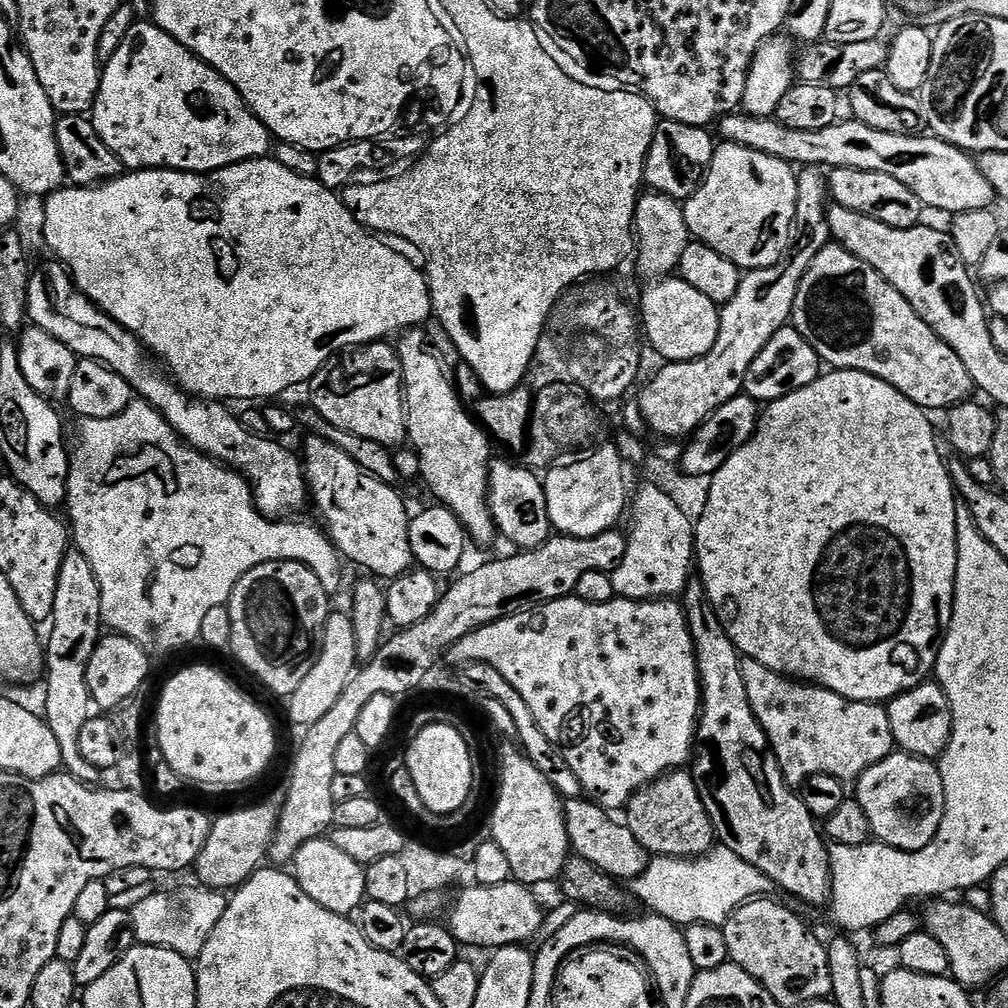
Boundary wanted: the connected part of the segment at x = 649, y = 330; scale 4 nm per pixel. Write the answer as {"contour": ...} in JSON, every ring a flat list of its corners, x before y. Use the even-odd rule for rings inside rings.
{"contour":[[660,278,655,281,653,288,644,292,644,318,642,314,642,332,647,343,652,346,664,362,683,362,696,360,712,349,720,333,720,308,706,294,694,290,690,282,679,278]]}

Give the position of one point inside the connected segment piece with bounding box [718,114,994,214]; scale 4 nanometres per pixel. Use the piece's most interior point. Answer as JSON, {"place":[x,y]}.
{"place":[942,176]}

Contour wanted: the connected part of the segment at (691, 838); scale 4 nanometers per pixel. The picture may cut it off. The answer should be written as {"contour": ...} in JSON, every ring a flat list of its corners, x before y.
{"contour":[[691,771,666,772,651,784,644,785,639,792,631,793,627,799,627,826,653,857,700,857,713,847,712,819]]}

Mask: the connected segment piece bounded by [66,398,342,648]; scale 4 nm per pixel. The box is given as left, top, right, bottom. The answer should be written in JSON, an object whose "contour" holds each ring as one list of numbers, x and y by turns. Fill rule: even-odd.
{"contour":[[136,398,122,414,114,418,98,418,97,420,84,420,81,423,80,433,76,436,76,448,71,449,70,463,68,466,68,499,66,509,72,515,70,519,71,527,74,531,74,544,86,559,90,566,94,566,94,574,98,578,98,586,102,594,102,618,113,633,129,636,137,644,147,645,148,640,153,640,160,648,180,648,183,644,188,644,200,640,202,622,206,622,206,614,215,608,223,608,232,596,234,586,254,566,262,566,266,562,278,562,279,560,296,560,300,564,306,565,318,574,318,578,323,582,325,588,332,590,340,580,340,564,342,557,336,551,336,545,323,531,320,532,312,524,291,524,293,521,288,518,269,518,261,514,256,507,256,498,251,484,240,474,240,472,225,466,218,460,189,448,180,435,169,426,166,418,157,408,152,408,145,400]]}

